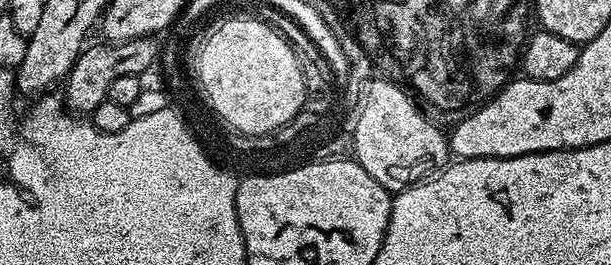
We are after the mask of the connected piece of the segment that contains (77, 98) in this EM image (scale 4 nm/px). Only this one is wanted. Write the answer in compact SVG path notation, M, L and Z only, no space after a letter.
M154 38L130 39L124 43L100 42L100 47L88 46L77 57L73 69L68 73L61 87L61 98L68 111L78 113L80 116L90 116L101 101L107 99L109 85L117 81L117 77L126 75L142 76L151 66L156 66L160 58L160 44Z

